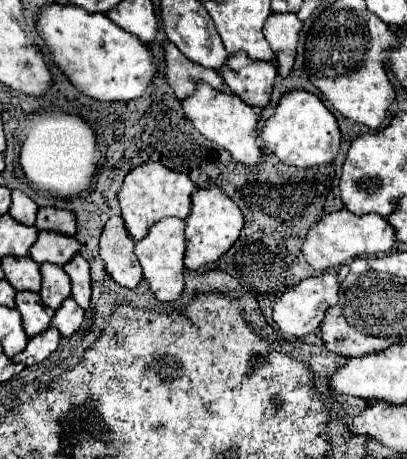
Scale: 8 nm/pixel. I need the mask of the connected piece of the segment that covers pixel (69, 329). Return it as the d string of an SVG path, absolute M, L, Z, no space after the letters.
M67 298L61 308L55 312L51 326L57 328L61 332L63 338L71 338L83 324L85 318L85 310L77 306L77 302L73 298Z

